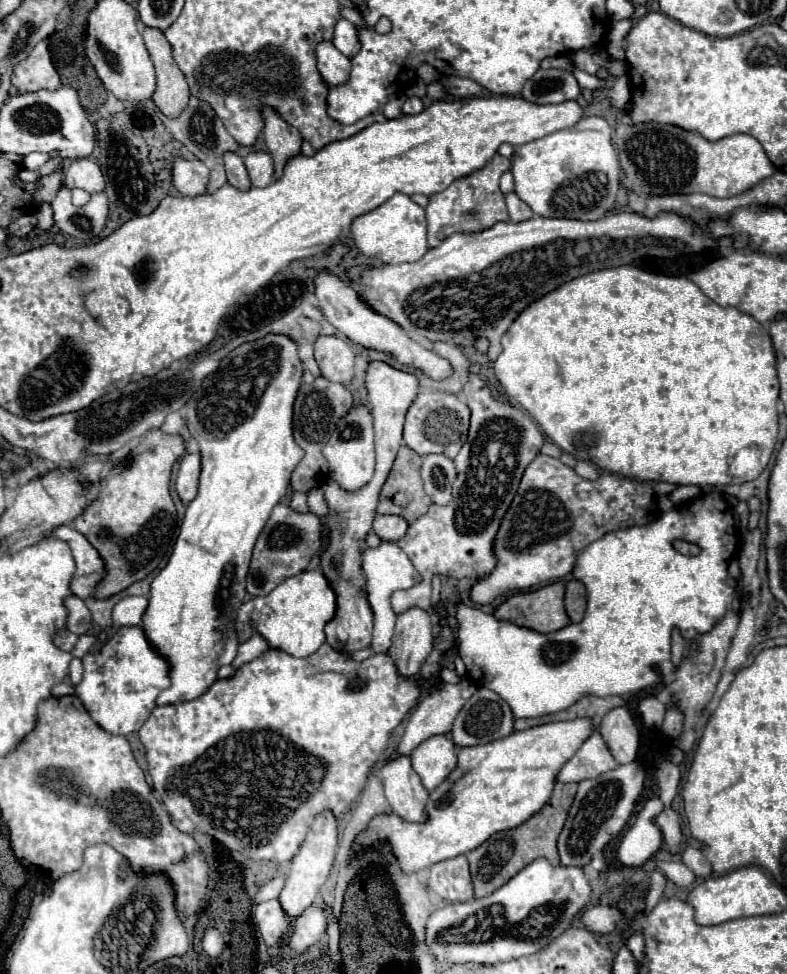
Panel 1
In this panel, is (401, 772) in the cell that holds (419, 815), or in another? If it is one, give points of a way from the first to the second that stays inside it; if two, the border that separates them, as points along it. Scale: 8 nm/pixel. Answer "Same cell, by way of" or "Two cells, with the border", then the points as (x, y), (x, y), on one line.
Same cell, by way of (408, 795)

